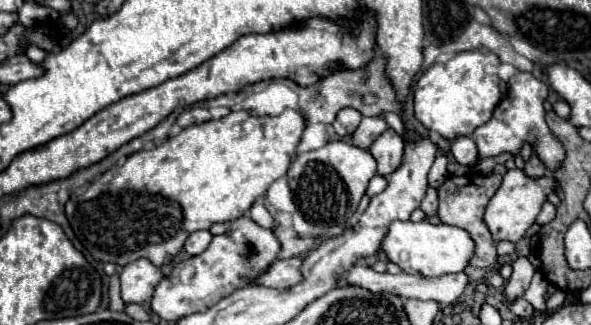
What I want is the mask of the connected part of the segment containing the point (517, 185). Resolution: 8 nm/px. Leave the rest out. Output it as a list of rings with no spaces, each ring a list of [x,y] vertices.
[[[509,170],[505,176],[503,176],[503,182],[499,186],[499,190],[495,192],[495,196],[489,200],[487,208],[485,208],[485,226],[489,228],[491,236],[495,242],[501,242],[501,240],[509,240],[509,242],[517,242],[521,240],[527,230],[535,224],[535,218],[543,206],[543,202],[547,200],[547,194],[553,192],[553,178],[539,178],[539,180],[533,180],[529,176],[523,174],[523,170]]]

